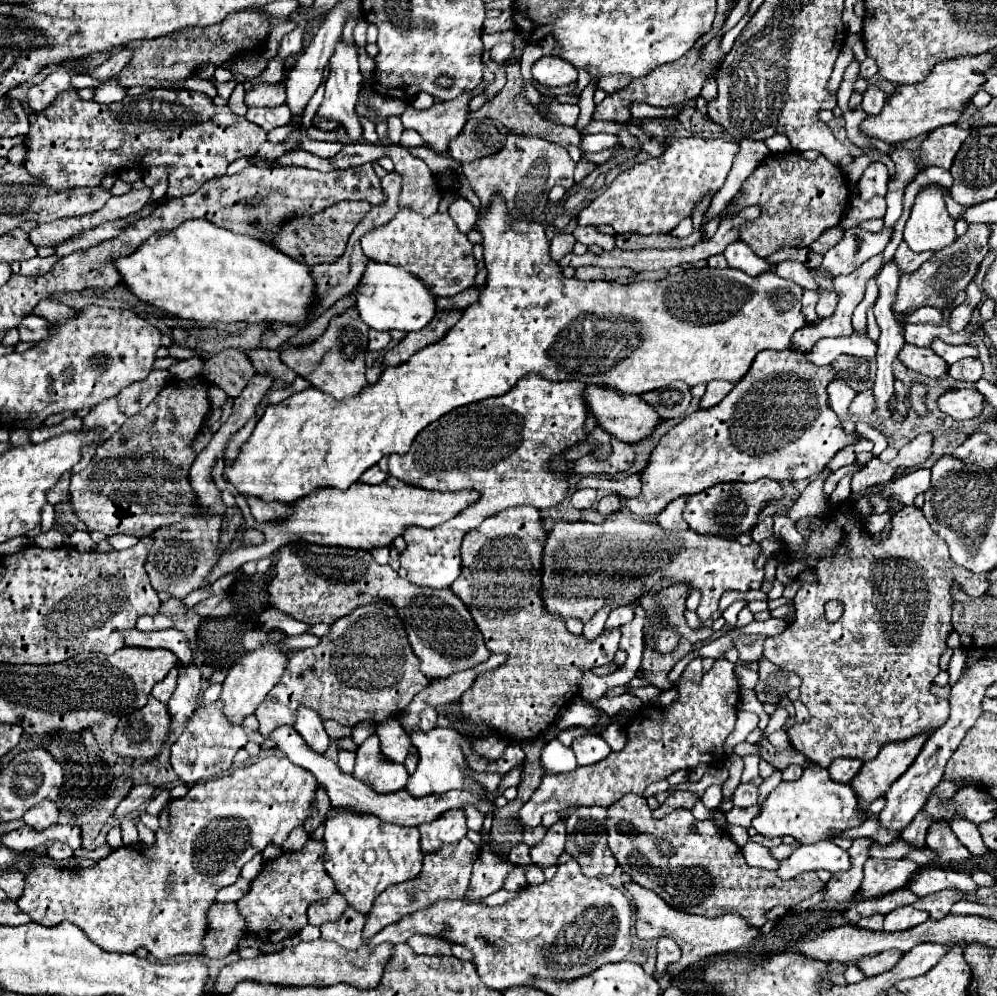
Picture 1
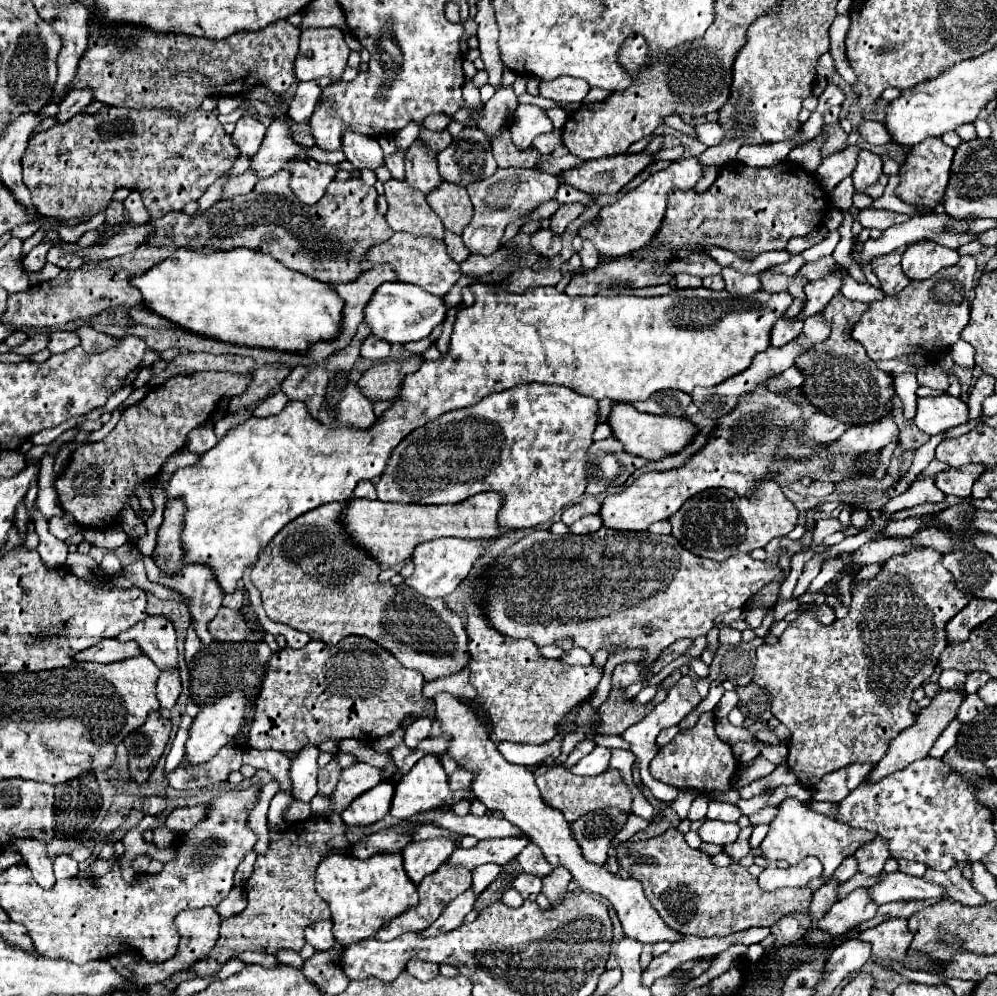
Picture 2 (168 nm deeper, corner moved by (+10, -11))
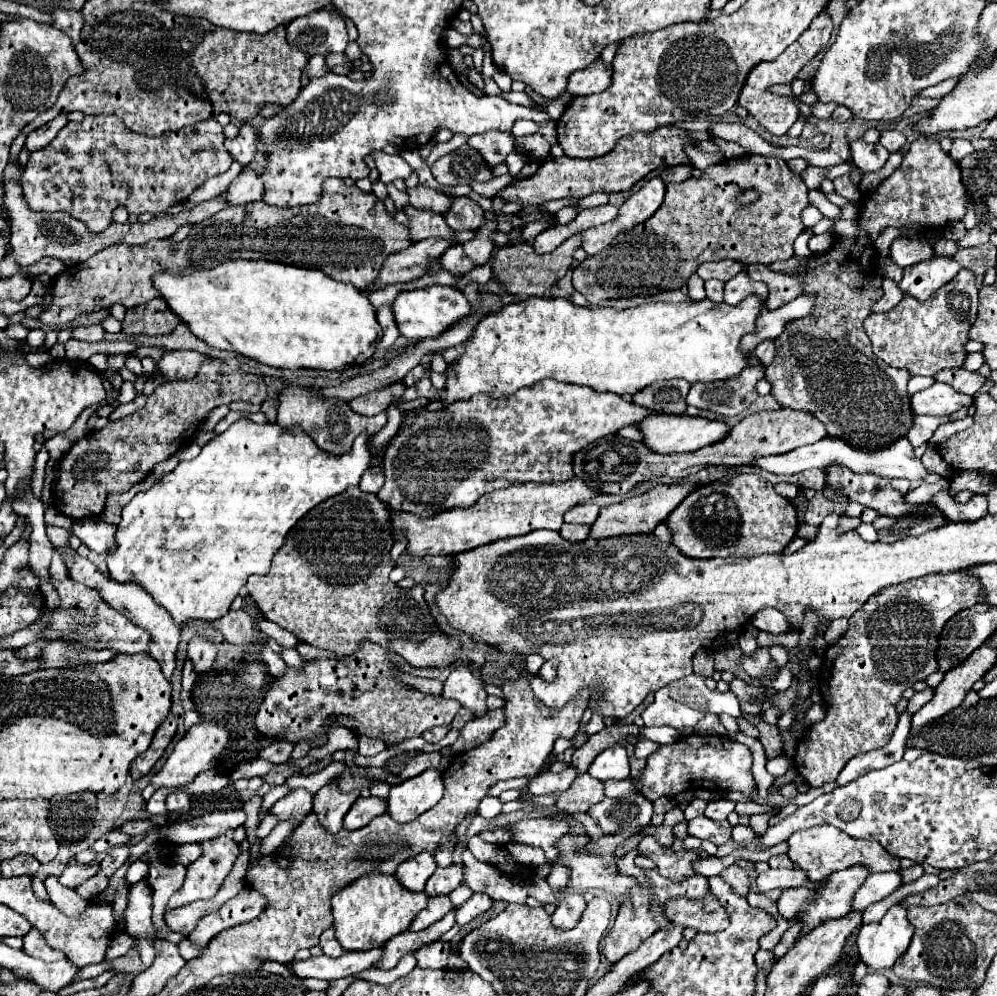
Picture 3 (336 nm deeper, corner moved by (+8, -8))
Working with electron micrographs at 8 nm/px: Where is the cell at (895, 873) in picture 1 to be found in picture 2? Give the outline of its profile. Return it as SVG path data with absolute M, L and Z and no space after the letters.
M857 888L843 900L837 900L827 916L819 922L819 926L833 936L845 934L847 930L857 928L857 924L863 920L873 918L877 914L877 908L879 906L869 900L869 888Z

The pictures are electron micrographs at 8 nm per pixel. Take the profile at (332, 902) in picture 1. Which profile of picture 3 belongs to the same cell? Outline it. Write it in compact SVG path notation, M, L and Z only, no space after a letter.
M329 927L329 929L321 935L319 947L323 949L323 953L325 953L325 955L331 955L331 957L339 957L339 955L343 955L343 953L345 953L345 951L343 951L343 947L339 945L339 941L337 941L337 939L335 939L335 935L333 935L333 927Z

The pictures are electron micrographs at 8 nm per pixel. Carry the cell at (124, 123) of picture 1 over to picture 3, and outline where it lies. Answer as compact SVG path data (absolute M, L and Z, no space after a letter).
M91 115L81 123L67 123L45 149L29 155L27 169L21 177L23 197L33 211L65 211L81 219L93 233L101 233L111 223L111 213L119 205L125 205L125 209L135 215L149 211L157 217L165 213L167 207L183 203L209 177L227 171L233 159L223 149L223 141L223 127L215 119L199 121L191 125L189 131L181 129L163 133L161 137L147 137L127 129L117 115Z

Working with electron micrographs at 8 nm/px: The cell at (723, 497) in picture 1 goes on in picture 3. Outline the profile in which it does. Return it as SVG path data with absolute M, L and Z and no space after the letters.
M733 475L727 483L713 481L693 489L679 507L675 507L665 519L673 545L691 559L711 559L711 557L755 557L763 553L783 553L787 543L797 533L797 513L791 501L775 493L773 485L761 475Z

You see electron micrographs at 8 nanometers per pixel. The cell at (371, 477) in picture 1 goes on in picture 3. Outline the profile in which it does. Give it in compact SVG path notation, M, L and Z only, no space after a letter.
M367 471L367 473L361 477L359 487L361 487L363 491L377 493L377 491L383 487L383 481L385 481L385 475L383 475L383 473L373 473L373 471Z

